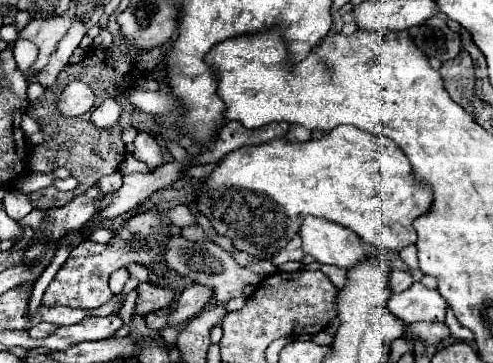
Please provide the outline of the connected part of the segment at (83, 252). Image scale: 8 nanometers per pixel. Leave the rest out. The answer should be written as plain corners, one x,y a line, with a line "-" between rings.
144,211
138,215
132,215
130,219
122,221
118,231
114,233
110,243
94,243
94,241
82,241
78,247
72,249
70,259
60,267
54,281
48,285
42,305
44,307
100,307
112,299
112,291
108,287
108,279
114,271
130,267
130,263
138,263
150,271
154,271
156,277
166,277
168,271
164,267
164,249
166,241
170,237
168,219
160,211

